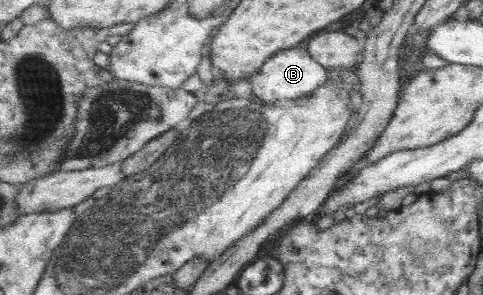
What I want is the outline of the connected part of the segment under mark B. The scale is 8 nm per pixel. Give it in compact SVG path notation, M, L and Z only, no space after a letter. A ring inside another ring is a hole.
M308 46L296 47L276 53L276 56L269 58L261 72L250 78L252 91L255 96L262 98L264 102L270 103L288 103L296 98L314 92L321 86L328 84L332 74L328 67L318 62L309 51Z

